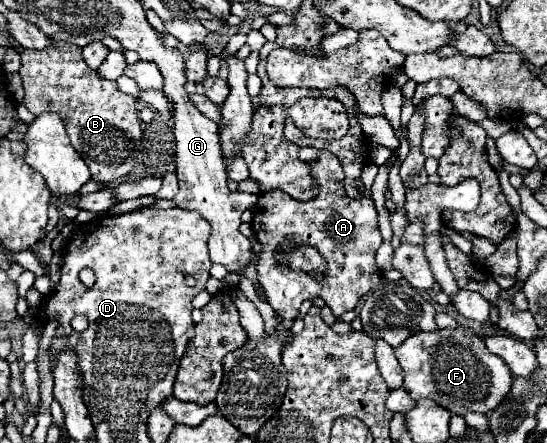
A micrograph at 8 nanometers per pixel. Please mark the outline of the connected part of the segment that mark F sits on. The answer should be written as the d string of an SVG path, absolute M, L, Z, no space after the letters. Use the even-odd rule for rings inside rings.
M459 326L455 330L417 332L409 336L397 350L395 356L405 372L403 388L413 400L431 398L451 414L481 412L487 414L497 408L513 384L509 366L499 356L493 356L483 340L469 328Z

